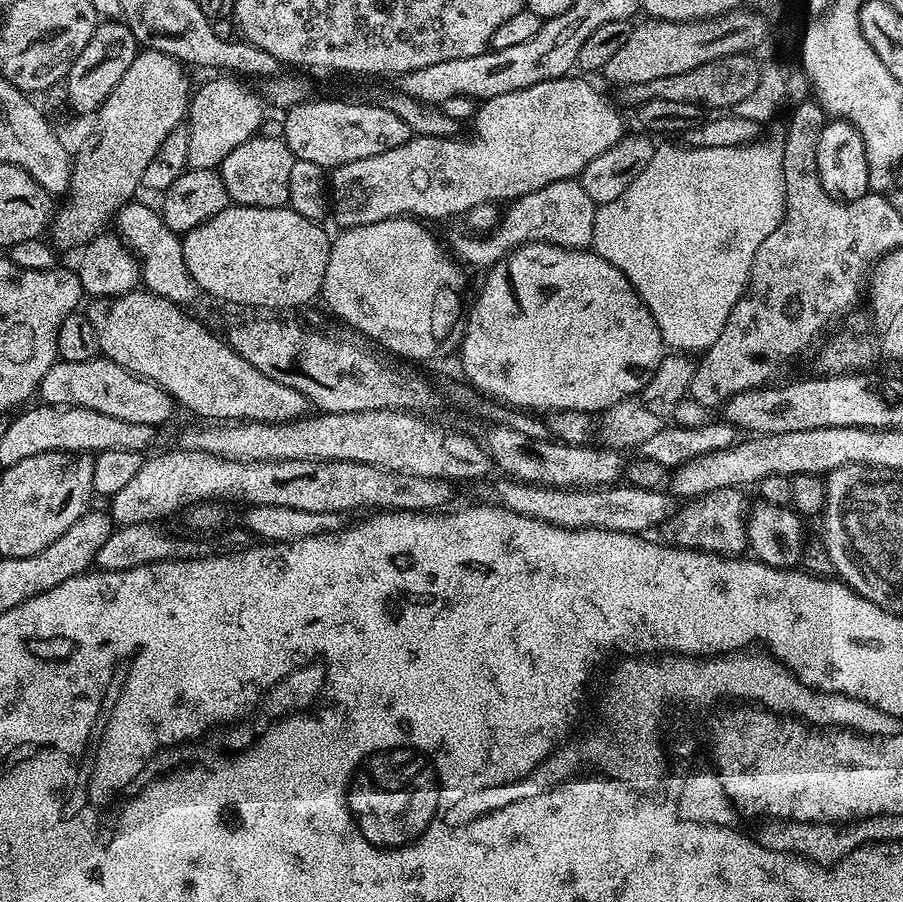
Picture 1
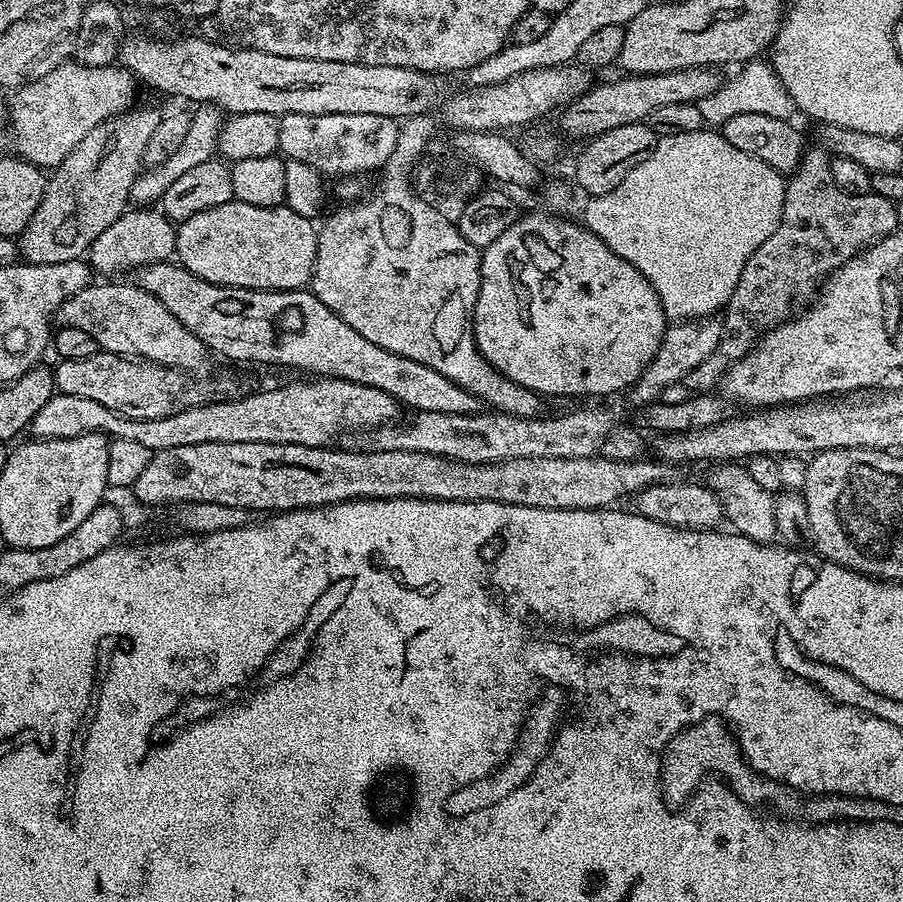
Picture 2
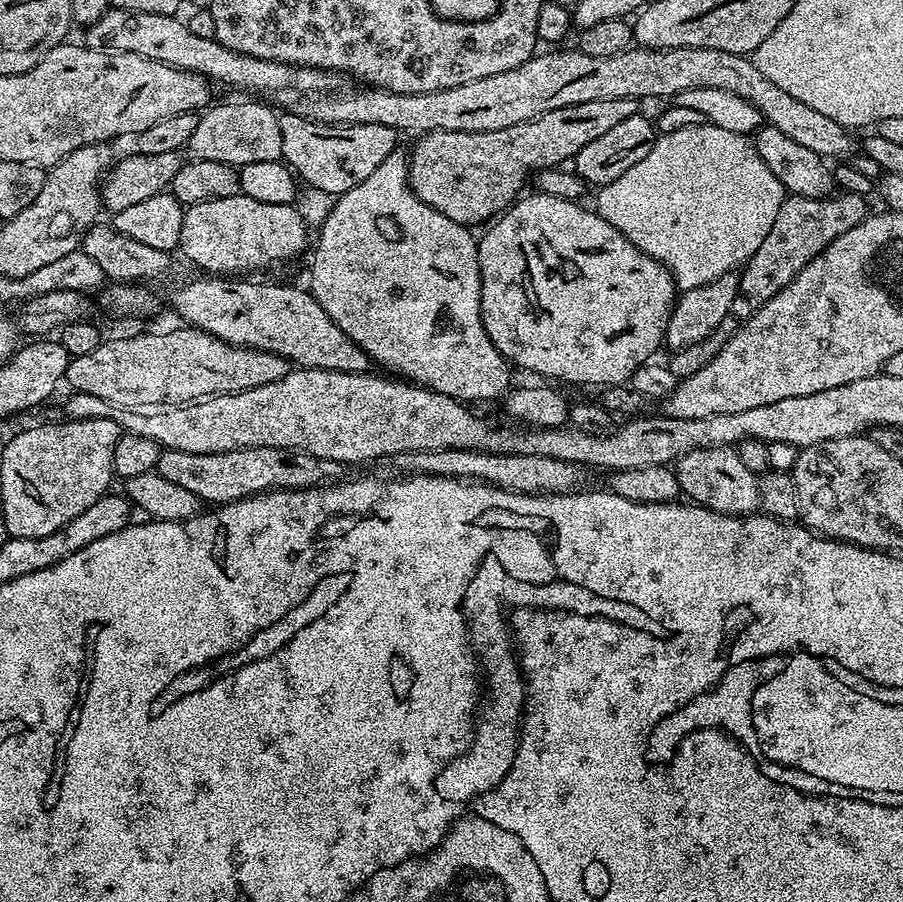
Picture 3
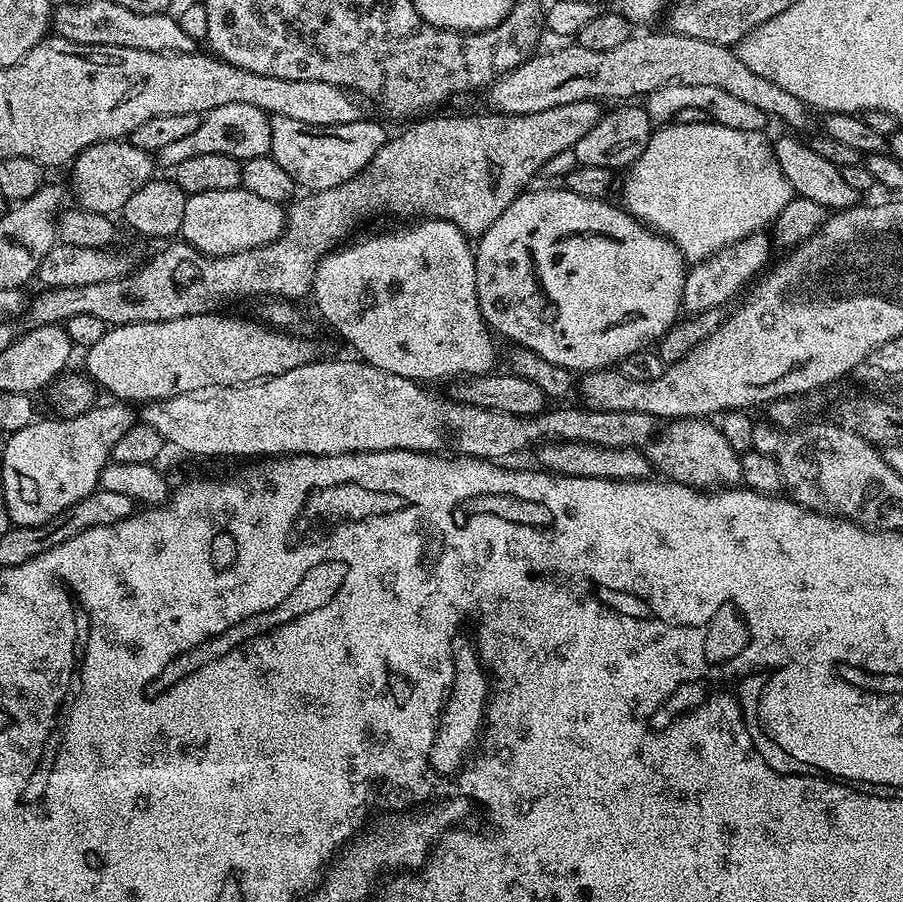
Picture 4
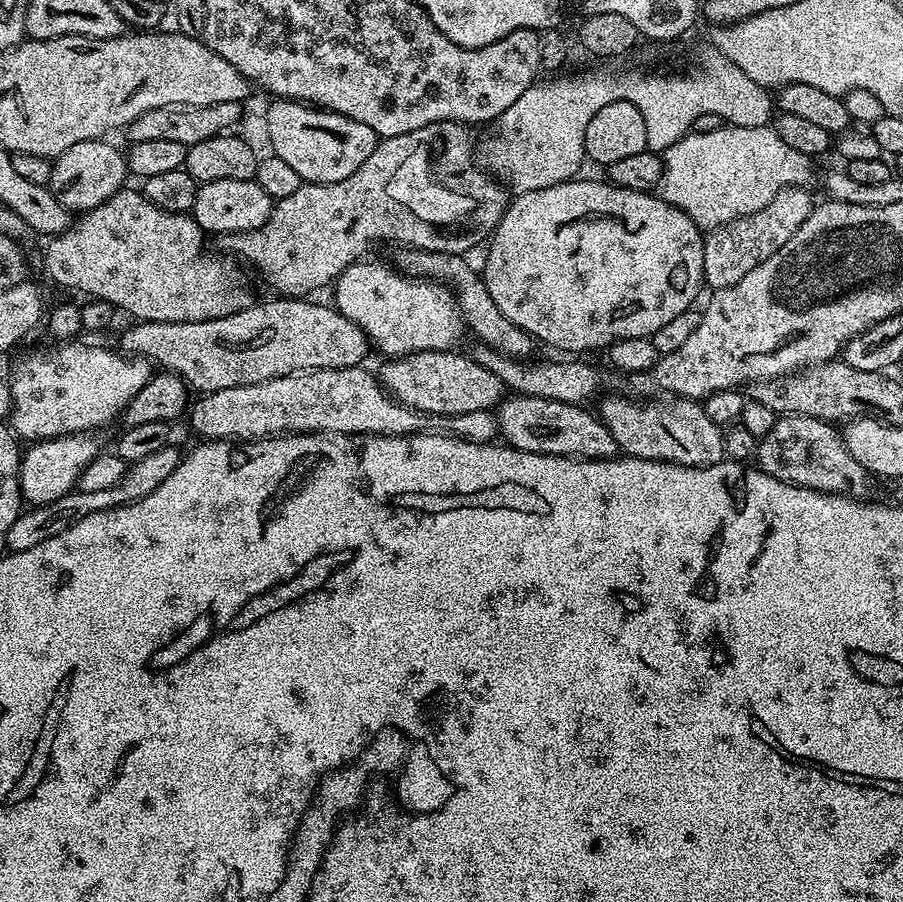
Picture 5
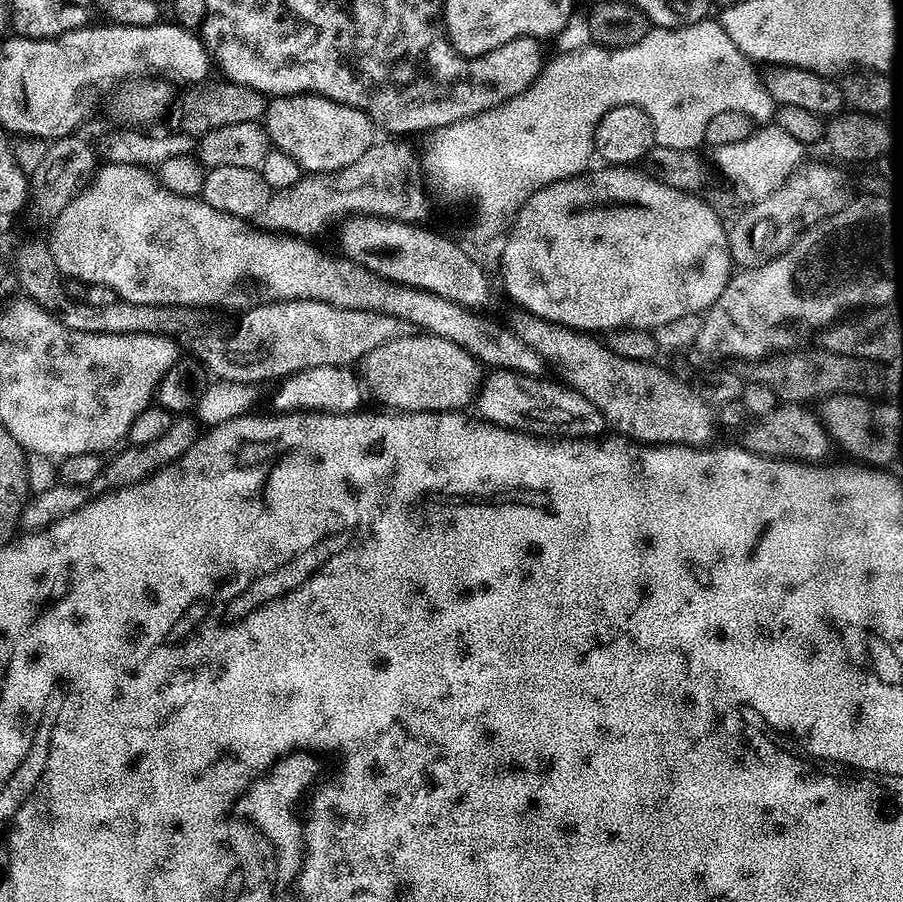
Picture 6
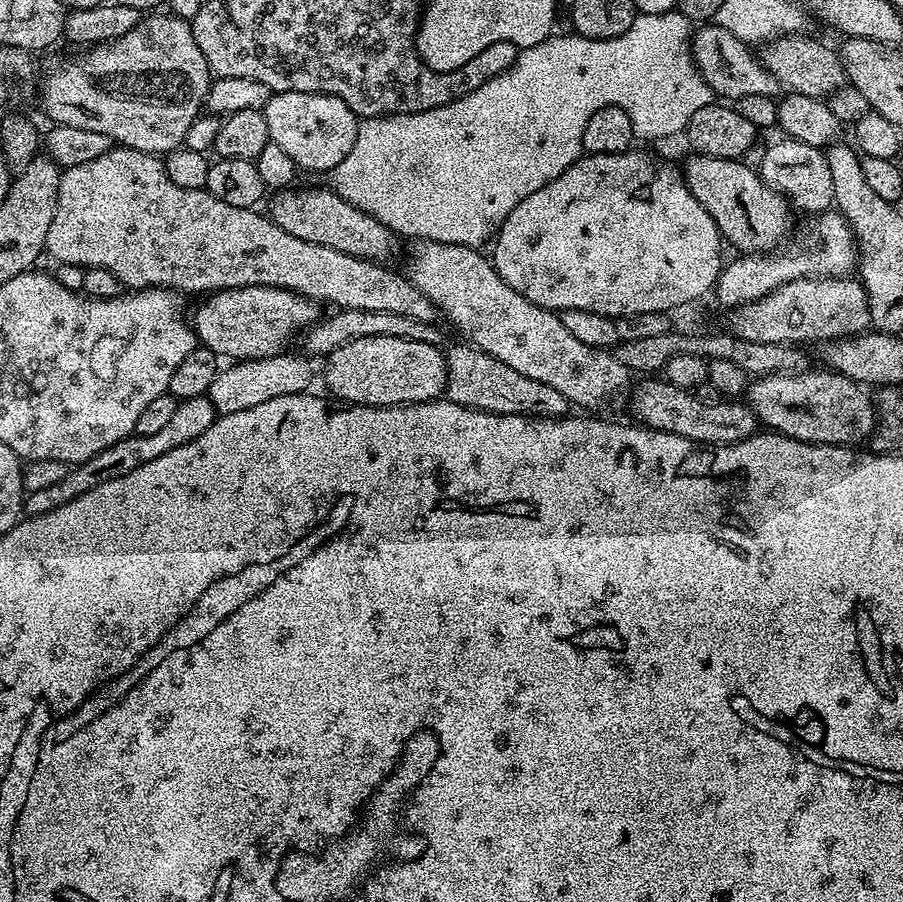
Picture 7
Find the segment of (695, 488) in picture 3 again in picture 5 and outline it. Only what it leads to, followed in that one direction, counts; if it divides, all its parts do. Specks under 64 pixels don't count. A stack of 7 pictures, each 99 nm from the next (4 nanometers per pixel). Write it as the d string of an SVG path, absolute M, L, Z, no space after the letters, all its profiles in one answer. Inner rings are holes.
M606 396L599 401L598 415L610 434L614 434L616 447L623 455L695 468L708 468L725 459L721 425L707 417L703 403L683 398Z

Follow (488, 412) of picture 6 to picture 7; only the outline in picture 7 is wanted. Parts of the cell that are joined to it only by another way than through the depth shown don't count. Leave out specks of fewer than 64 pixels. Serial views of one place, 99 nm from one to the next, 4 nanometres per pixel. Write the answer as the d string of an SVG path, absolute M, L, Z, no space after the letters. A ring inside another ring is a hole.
M459 342L452 349L447 349L446 386L447 399L463 408L477 408L483 412L493 412L499 416L545 416L551 420L569 415L568 399L554 386L546 386L546 382L538 382L534 378L526 378L526 374L518 374L518 370L506 366L506 362L498 362L481 348L474 348L467 342Z

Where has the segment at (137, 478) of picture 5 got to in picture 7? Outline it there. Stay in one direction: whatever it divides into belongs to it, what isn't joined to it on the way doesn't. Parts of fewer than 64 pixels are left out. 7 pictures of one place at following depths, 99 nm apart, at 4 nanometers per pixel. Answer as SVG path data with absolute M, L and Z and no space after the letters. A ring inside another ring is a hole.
M207 396L179 401L170 422L163 430L145 436L133 434L122 438L122 442L114 442L114 446L106 446L106 450L94 454L94 458L71 467L66 478L62 478L62 482L57 482L54 486L43 488L43 490L27 493L24 498L23 515L25 517L41 516L50 510L58 510L58 506L78 498L78 494L86 494L86 490L94 490L94 486L98 486L102 482L122 478L126 474L130 474L130 470L138 470L138 466L142 466L146 462L154 462L154 458L162 458L162 454L166 454L169 450L174 450L178 446L186 446L186 442L194 442L194 438L198 438L198 434L206 434L206 430L210 430L217 415L216 408Z

